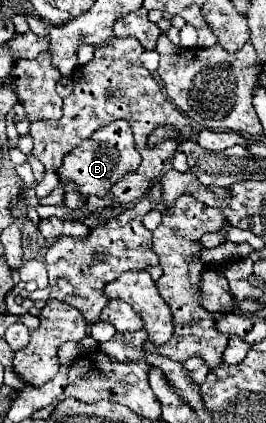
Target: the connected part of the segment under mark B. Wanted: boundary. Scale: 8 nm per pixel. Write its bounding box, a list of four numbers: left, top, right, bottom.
[58,120,140,196]

